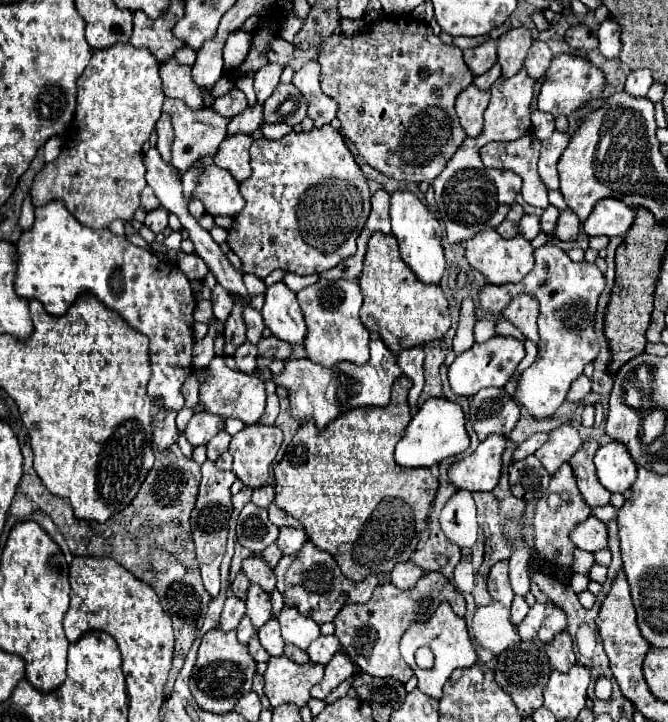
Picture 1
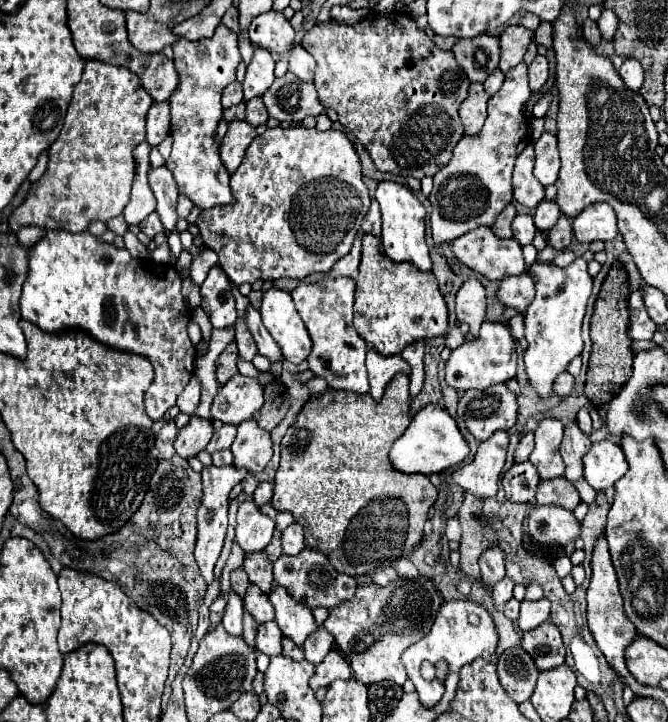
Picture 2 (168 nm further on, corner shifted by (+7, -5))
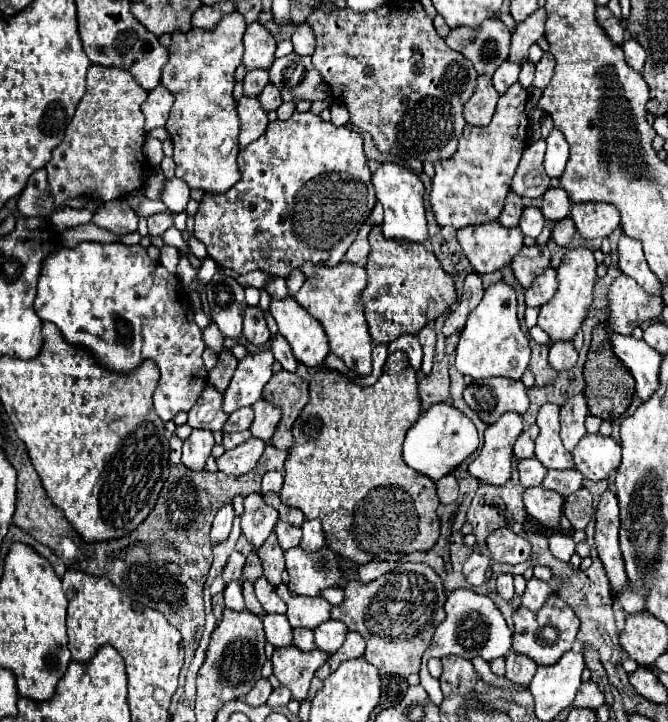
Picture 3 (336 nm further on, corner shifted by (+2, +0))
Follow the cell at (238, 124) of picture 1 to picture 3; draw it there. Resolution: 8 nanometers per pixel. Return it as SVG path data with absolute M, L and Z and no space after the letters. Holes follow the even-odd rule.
M268 84L268 86L262 90L262 94L258 96L258 100L260 100L264 112L272 112L272 110L276 110L276 108L282 104L282 98L280 98L278 88L272 86L272 84Z

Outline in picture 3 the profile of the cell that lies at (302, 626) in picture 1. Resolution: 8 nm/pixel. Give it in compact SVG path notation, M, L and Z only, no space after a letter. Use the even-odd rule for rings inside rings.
M280 584L276 588L278 596L286 602L288 612L286 618L292 628L310 628L314 630L318 624L326 622L330 618L330 604L322 596L300 596L292 594L286 584Z

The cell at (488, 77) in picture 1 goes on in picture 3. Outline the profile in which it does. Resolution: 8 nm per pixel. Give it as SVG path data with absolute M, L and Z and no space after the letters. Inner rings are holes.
M502 62L494 76L492 76L492 84L496 88L496 92L504 92L510 84L514 84L518 80L518 72L520 72L520 66L518 64L512 64L512 62Z

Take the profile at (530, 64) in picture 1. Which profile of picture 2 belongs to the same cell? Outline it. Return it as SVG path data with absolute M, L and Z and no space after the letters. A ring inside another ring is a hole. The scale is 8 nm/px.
M537 55L533 59L533 63L529 65L529 89L535 93L539 91L545 81L549 77L549 67L547 67L547 59L543 55Z

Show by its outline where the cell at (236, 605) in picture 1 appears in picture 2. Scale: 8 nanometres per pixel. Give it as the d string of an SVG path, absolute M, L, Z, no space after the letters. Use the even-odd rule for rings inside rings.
M221 595L221 597L217 597L217 599L213 601L213 605L211 605L211 625L221 623L221 613L223 613L223 609L225 609L225 597Z

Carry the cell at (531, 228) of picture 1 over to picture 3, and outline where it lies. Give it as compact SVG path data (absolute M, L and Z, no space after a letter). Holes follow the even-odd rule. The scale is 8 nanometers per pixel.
M536 206L524 208L522 218L520 218L520 230L522 230L522 234L530 236L530 238L538 238L538 234L542 232L542 228L544 228L544 216L542 216L540 208L536 208Z

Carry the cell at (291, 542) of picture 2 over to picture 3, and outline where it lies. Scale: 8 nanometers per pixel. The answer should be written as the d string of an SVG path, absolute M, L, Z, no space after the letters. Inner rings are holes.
M304 520L302 528L302 540L300 540L300 548L304 550L318 550L324 546L324 534L322 534L322 526L320 520Z

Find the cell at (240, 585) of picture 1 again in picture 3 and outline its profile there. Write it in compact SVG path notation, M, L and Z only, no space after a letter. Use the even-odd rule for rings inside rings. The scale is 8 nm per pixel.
M250 552L248 560L244 564L244 570L242 570L242 580L250 580L254 584L260 576L262 576L262 562L256 552Z

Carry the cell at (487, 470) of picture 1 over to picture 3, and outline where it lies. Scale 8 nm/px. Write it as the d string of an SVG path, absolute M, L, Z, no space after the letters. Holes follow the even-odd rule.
M506 412L498 422L490 424L484 432L484 446L468 472L484 484L502 486L510 478L512 446L522 432L522 418L514 412Z

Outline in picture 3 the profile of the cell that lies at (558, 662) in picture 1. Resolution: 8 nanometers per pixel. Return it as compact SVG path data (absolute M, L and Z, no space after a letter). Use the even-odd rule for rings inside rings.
M550 594L550 598L546 600L546 606L540 612L530 612L526 608L518 608L514 612L514 626L516 626L516 630L514 630L512 650L530 656L540 666L550 666L550 664L556 664L564 652L572 650L580 624L578 624L578 618L574 616L574 612L556 594Z

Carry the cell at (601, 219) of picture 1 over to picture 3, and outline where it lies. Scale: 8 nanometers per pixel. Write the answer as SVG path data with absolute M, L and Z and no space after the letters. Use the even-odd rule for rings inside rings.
M572 204L570 216L586 240L604 238L620 226L618 208L612 204Z

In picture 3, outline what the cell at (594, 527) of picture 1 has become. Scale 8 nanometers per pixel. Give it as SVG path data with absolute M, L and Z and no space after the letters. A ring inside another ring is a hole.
M542 486L524 490L524 506L528 514L538 520L548 532L560 532L560 520L564 516L564 498Z

